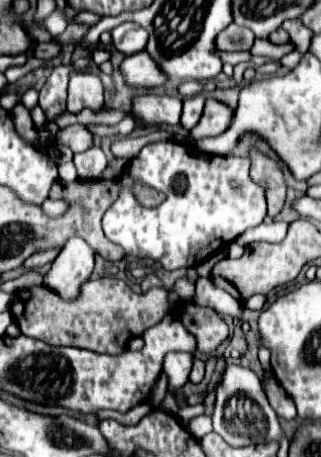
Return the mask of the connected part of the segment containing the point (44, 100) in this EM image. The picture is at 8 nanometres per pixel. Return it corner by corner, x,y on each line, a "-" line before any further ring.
80,58
70,65
60,65
53,68
51,76
47,78
45,86
39,90
39,106
45,110
49,122
53,122
63,110
68,95
69,73
75,70
82,70
88,64
87,58

